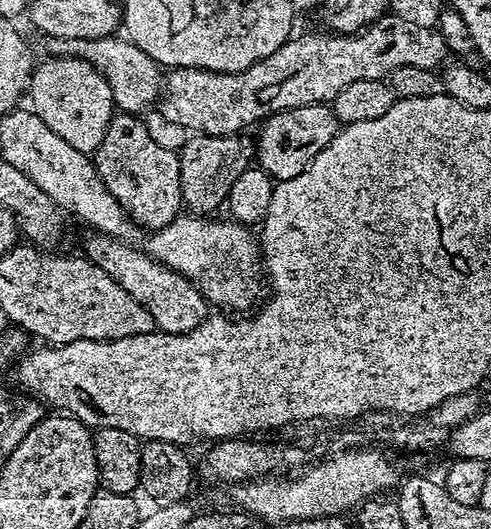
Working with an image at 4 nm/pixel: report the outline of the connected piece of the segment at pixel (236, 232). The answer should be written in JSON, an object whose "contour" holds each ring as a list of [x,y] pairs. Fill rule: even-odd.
{"contour":[[[178,216],[171,224],[161,230],[146,233],[143,250],[157,262],[164,263],[183,277],[194,283],[199,292],[205,297],[208,305],[213,308],[229,308],[241,306],[253,298],[257,290],[257,281],[263,278],[263,259],[261,247],[254,231],[240,222],[224,220],[216,222],[213,216]]]}

